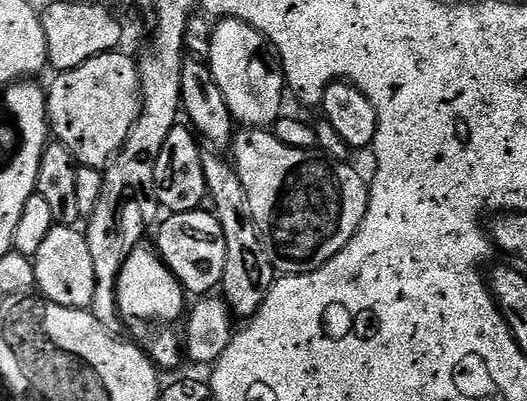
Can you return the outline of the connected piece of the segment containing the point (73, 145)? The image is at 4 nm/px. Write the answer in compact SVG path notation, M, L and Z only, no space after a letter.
M125 50L104 52L75 70L56 73L47 84L45 114L56 143L67 146L78 165L104 169L120 152L141 113L136 59Z

